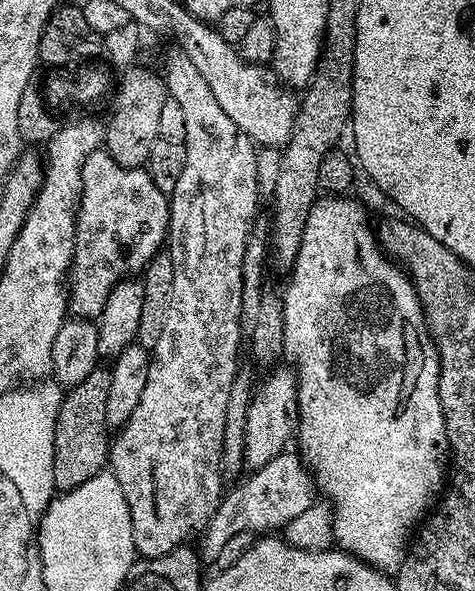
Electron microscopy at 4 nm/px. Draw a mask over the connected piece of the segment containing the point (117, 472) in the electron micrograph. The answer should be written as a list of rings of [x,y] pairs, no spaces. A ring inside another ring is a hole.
[[[176,47],[172,54],[164,61],[162,76],[168,87],[168,96],[174,99],[182,107],[186,119],[186,139],[184,147],[186,151],[185,166],[178,176],[177,185],[170,194],[170,208],[168,210],[168,240],[166,252],[172,259],[174,267],[174,291],[170,299],[170,307],[166,311],[166,323],[162,327],[162,339],[150,350],[152,362],[150,363],[150,375],[146,379],[146,387],[142,391],[142,399],[138,399],[138,407],[134,407],[134,415],[119,430],[120,433],[111,438],[108,450],[108,465],[110,471],[118,479],[122,487],[122,495],[126,495],[126,503],[130,507],[130,519],[132,520],[132,534],[136,544],[137,554],[141,558],[161,557],[170,551],[181,548],[184,541],[191,533],[199,534],[207,525],[208,520],[214,515],[216,508],[220,506],[222,488],[220,489],[220,456],[222,455],[222,431],[226,427],[226,402],[230,400],[230,387],[234,387],[236,370],[241,368],[240,345],[242,349],[242,334],[240,332],[240,316],[242,315],[242,259],[246,255],[246,239],[251,233],[256,218],[256,188],[260,185],[260,169],[256,166],[257,146],[248,137],[241,134],[230,115],[226,115],[210,85],[202,79],[201,72],[194,67],[183,49]]]

